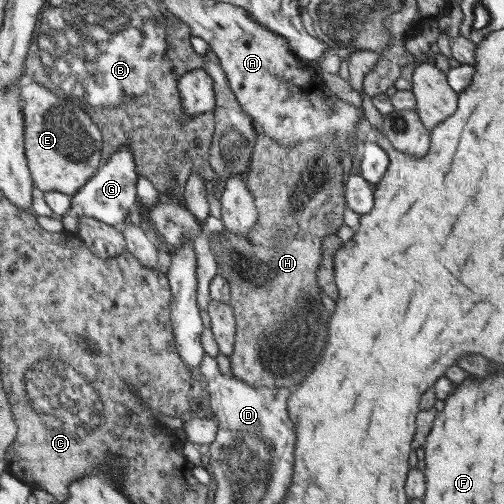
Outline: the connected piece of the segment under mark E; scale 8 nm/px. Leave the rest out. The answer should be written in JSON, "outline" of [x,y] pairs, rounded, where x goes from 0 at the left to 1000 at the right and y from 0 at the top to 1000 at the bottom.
{"outline":[[[71,161],[48,167],[42,206],[50,230],[52,310],[69,369],[85,383],[153,385],[204,325],[200,258],[185,246],[165,206]]]}

